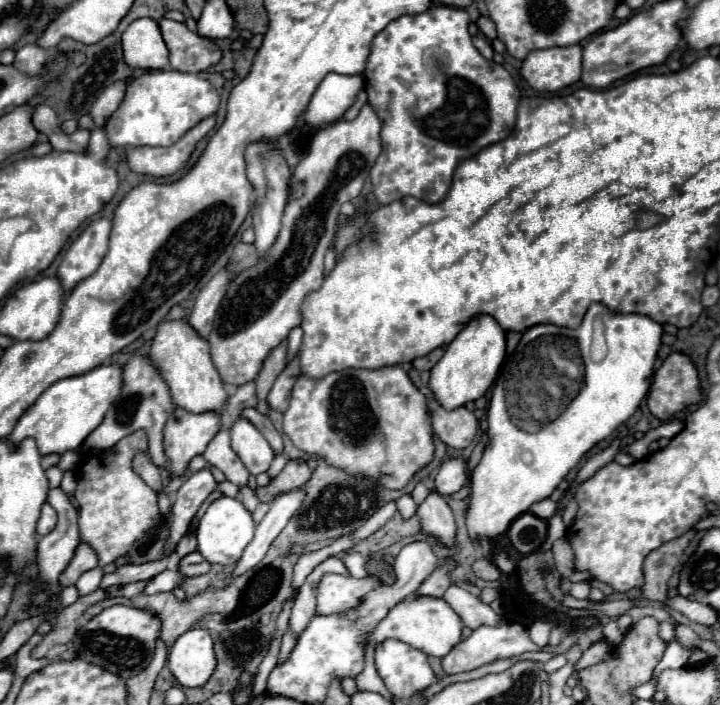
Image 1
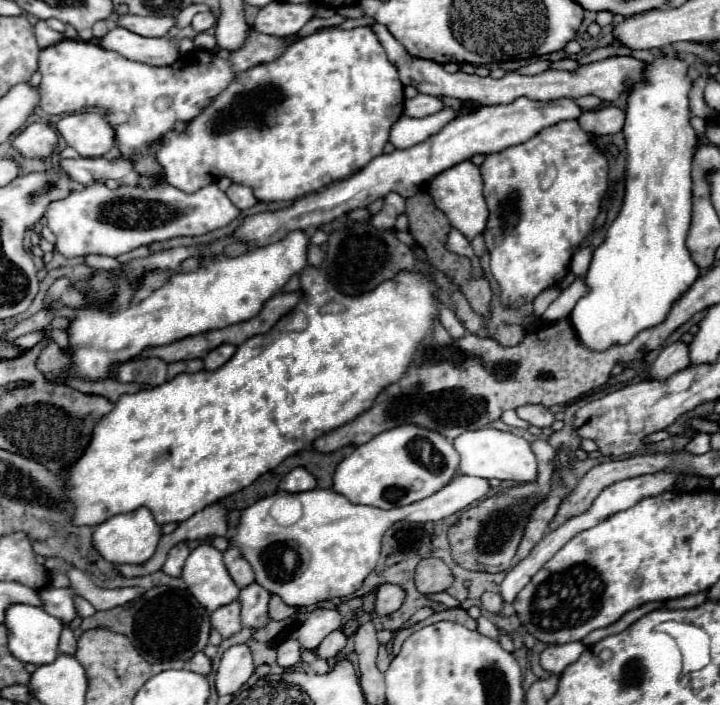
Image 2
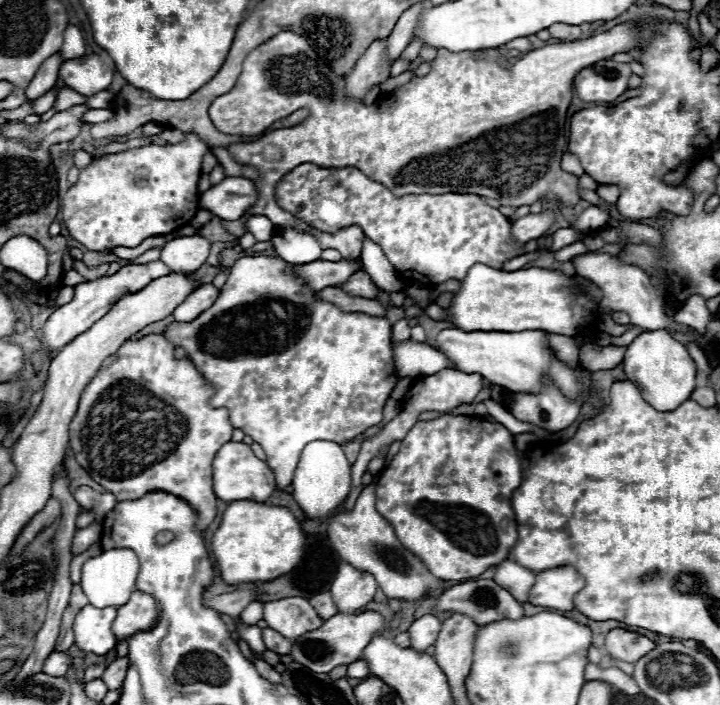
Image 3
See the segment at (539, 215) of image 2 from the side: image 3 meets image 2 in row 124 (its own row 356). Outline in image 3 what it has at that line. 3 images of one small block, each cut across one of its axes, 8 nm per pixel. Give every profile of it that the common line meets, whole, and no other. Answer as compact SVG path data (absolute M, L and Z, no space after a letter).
M548 334L548 346L554 354L556 360L564 362L570 368L580 368L580 346L574 342L572 336L564 336L564 334Z

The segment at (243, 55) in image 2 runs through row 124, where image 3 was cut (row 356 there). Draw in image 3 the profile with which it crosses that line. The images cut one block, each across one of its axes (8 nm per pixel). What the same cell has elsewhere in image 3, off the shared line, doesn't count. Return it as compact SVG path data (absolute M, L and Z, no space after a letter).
M150 334L150 336L144 336L140 340L134 340L134 346L122 346L116 354L112 354L106 360L104 368L84 388L78 412L76 412L76 416L70 424L70 448L74 452L74 458L78 460L78 464L82 468L88 470L88 474L100 486L106 488L106 492L114 494L118 502L142 498L142 494L148 494L148 492L168 492L168 494L174 494L174 496L182 498L196 512L196 530L204 530L204 528L208 528L208 524L216 516L216 494L212 490L212 460L214 460L218 448L232 438L232 430L234 430L230 420L228 420L228 410L212 410L212 406L208 404L210 396L212 396L212 386L204 380L204 376L200 372L196 372L196 368L190 360L186 360L186 358L184 360L174 360L174 346L162 334Z

